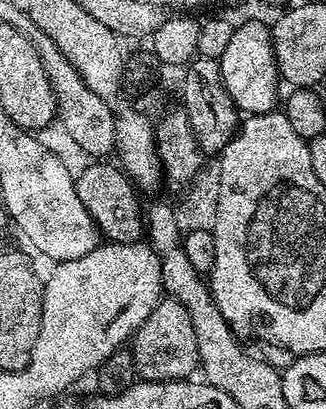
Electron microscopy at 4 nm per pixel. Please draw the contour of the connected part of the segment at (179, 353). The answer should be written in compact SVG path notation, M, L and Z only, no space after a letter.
M160 298L159 304L149 313L142 325L135 330L133 342L129 347L129 355L133 367L140 371L147 381L183 381L196 374L199 367L199 350L197 349L197 333L193 333L193 325L189 321L189 313L176 299Z

